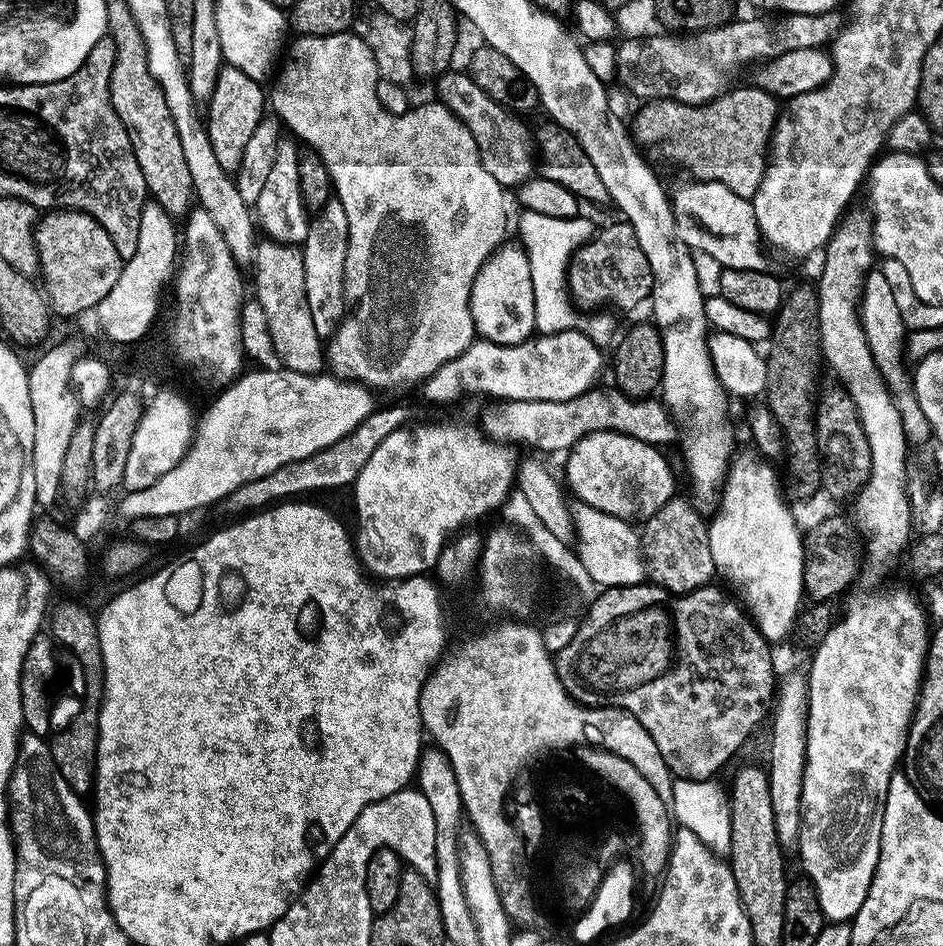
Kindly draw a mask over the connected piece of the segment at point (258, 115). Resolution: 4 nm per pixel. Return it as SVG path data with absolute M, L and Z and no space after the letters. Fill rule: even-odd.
M229 66L222 68L217 89L206 108L206 129L214 158L218 158L218 166L222 166L222 170L230 174L239 173L246 146L250 146L254 130L258 130L260 123L266 119L266 92L263 91L265 89L258 82L248 78L241 70Z

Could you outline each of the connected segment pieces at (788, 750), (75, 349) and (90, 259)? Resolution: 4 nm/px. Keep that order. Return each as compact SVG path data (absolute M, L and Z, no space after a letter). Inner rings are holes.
M783 644L772 652L777 675L782 676L778 684L777 702L772 716L772 748L770 750L771 801L774 805L775 826L778 838L785 848L795 847L800 841L803 824L803 799L805 762L807 760L807 723L808 723L808 682L807 677L796 673L807 665L808 656ZM784 674L788 674L784 677Z
M64 342L46 353L29 371L31 405L34 408L34 478L37 505L50 510L61 499L63 463L66 460L67 447L74 438L74 430L80 423L82 407L75 390L71 386L71 377L77 361L84 351L76 342Z
M52 210L39 221L36 226L36 246L40 259L39 275L44 276L42 288L47 296L47 304L51 311L60 316L84 316L95 313L96 307L106 302L110 290L118 286L118 278L122 278L125 260L118 254L118 246L110 239L110 234L93 216L85 212L71 210Z

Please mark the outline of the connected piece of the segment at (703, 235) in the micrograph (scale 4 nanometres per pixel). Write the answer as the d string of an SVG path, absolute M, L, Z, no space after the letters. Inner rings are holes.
M688 182L684 184L675 193L671 193L670 201L672 204L672 213L676 219L676 229L678 238L686 242L686 246L691 248L693 253L701 257L709 256L712 260L717 260L721 269L730 272L758 272L765 267L764 252L760 249L762 237L758 218L754 214L752 201L746 198L738 198L734 190L726 190L726 186L721 184L710 184L707 182Z

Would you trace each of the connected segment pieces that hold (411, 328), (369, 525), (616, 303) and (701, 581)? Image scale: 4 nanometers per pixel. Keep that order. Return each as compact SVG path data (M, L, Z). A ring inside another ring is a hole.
M349 31L332 37L306 36L297 39L296 42L296 45L292 44L287 49L286 59L279 69L278 79L275 81L276 89L270 92L270 108L271 111L273 108L277 112L273 113L283 121L287 131L289 128L297 136L295 139L301 145L304 143L304 146L320 155L332 179L335 199L340 200L342 206L346 208L350 224L349 256L346 258L345 266L345 298L348 313L339 331L334 333L334 337L327 345L327 369L338 379L359 382L377 393L392 392L400 387L412 388L415 384L423 385L440 368L458 359L477 339L474 318L471 317L471 290L479 272L509 239L508 200L504 197L507 196L506 189L483 166L480 157L481 148L474 134L446 105L439 102L424 104L421 108L413 107L405 116L395 116L384 109L382 102L378 102L376 97L376 86L381 79L379 68L375 64L375 55L365 37Z
M426 424L422 428L411 428L390 434L390 438L374 450L374 458L366 462L366 470L362 470L354 485L356 555L373 577L381 576L376 578L384 582L403 582L431 573L450 538L498 511L514 492L518 480L518 460L512 457L512 448L489 438L479 427Z
M626 222L612 224L605 232L597 231L595 236L584 245L580 251L572 257L571 267L568 269L568 286L571 298L581 309L594 308L590 310L604 310L609 304L620 312L632 312L649 303L654 290L654 270L650 270L650 258L646 258L642 246L638 242L638 234Z
M674 498L658 510L642 528L642 547L644 550L644 562L646 576L651 583L658 588L665 588L673 597L685 596L699 588L709 587L717 579L714 566L714 554L710 550L710 538L708 537L709 525L703 520L701 509L691 499L680 500Z

